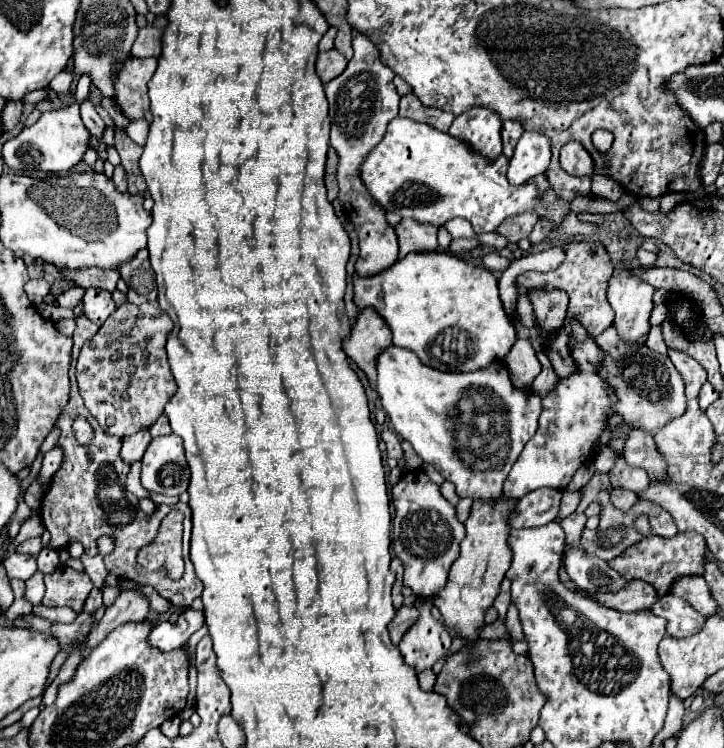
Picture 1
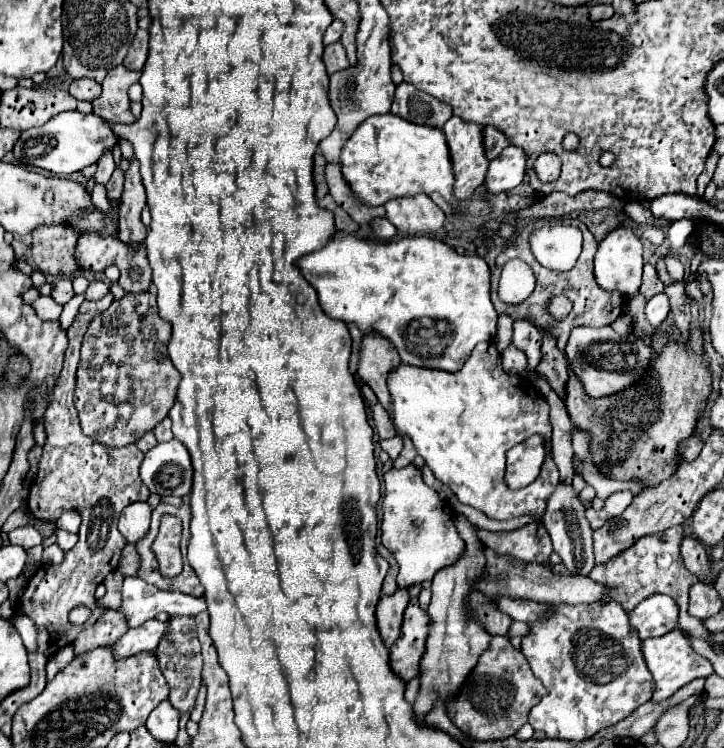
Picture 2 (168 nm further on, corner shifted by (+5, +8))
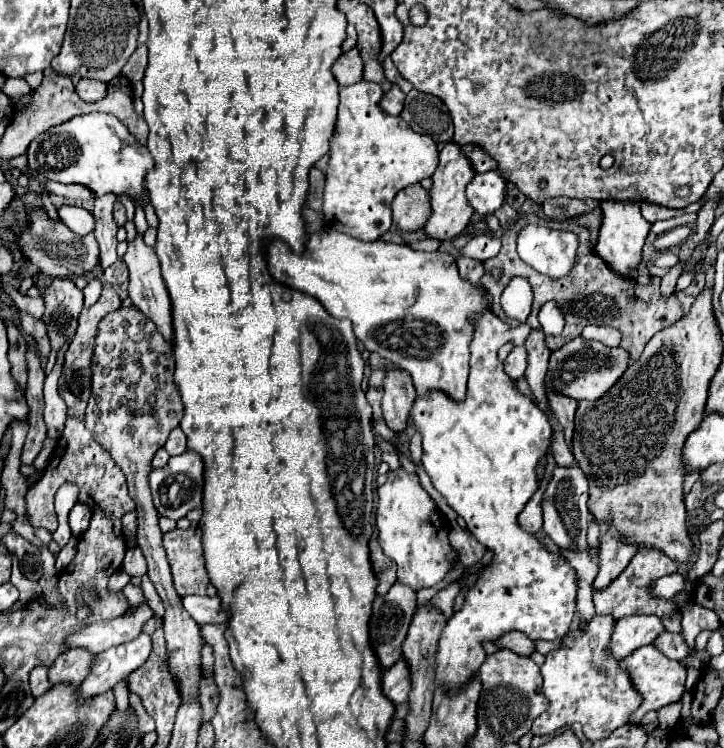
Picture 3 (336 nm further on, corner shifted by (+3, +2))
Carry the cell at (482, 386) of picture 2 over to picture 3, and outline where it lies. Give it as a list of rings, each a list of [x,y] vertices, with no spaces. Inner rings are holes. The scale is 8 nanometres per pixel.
[[[494,312],[474,314],[472,316],[474,336],[470,342],[470,380],[468,394],[464,402],[454,402],[446,394],[426,394],[418,396],[410,412],[410,420],[416,426],[416,432],[422,434],[422,466],[430,476],[434,488],[444,496],[448,506],[464,518],[466,528],[476,536],[476,540],[490,552],[494,558],[480,572],[476,582],[466,590],[462,608],[446,622],[434,664],[434,682],[436,688],[442,688],[446,694],[458,694],[466,684],[472,682],[480,670],[486,652],[482,642],[496,642],[504,634],[518,630],[530,640],[556,640],[568,634],[574,610],[576,610],[576,572],[562,560],[558,554],[548,552],[534,534],[528,534],[518,524],[518,514],[524,510],[532,494],[538,490],[536,484],[536,464],[550,448],[552,428],[544,412],[526,396],[522,396],[514,382],[504,374],[502,362],[498,360],[498,348],[506,342],[526,342],[532,328],[528,322],[512,328],[502,322]]]

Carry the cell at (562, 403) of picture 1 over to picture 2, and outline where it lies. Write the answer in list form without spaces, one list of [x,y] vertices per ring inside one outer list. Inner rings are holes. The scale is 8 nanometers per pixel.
[[[530,436],[522,444],[508,450],[506,458],[506,486],[510,490],[520,490],[536,480],[546,460],[546,442],[540,436]]]

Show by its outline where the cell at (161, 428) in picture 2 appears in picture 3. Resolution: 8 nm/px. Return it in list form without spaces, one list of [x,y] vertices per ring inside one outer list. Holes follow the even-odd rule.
[[[174,428],[164,444],[164,448],[168,450],[170,456],[178,456],[182,452],[186,452],[186,438],[184,438],[184,432],[180,428]]]

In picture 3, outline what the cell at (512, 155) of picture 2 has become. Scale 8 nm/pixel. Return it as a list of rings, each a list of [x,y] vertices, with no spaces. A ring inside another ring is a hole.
[[[498,170],[476,174],[472,182],[466,186],[468,204],[478,214],[494,214],[504,202],[506,180],[500,176]]]

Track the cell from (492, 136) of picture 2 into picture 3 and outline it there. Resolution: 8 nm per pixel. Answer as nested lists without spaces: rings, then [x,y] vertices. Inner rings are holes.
[[[466,144],[462,146],[466,158],[472,162],[472,170],[476,174],[482,174],[482,172],[490,172],[490,170],[496,170],[496,160],[488,158],[488,154],[480,148],[480,146],[472,146],[472,144]]]

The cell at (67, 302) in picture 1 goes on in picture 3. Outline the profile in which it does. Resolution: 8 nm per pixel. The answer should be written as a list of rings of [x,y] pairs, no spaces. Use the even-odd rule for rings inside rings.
[[[54,278],[44,290],[44,304],[46,310],[42,322],[46,324],[52,346],[50,362],[54,362],[58,350],[76,334],[78,316],[84,306],[84,294],[70,278]]]

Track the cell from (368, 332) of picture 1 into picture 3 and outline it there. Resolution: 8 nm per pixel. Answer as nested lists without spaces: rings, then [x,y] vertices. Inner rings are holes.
[[[388,370],[384,380],[382,412],[388,428],[392,428],[396,434],[406,430],[414,400],[416,390],[412,378],[404,370]]]

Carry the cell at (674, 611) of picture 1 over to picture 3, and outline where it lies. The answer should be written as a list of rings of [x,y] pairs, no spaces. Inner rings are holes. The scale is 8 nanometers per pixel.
[[[658,616],[620,618],[614,626],[606,652],[608,656],[622,660],[628,654],[632,654],[636,648],[652,644],[660,632],[664,632],[664,626]]]

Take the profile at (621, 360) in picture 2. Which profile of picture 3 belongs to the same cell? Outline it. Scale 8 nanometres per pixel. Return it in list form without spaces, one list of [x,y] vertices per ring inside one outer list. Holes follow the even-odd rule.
[[[574,338],[566,342],[560,350],[550,354],[550,364],[544,378],[544,390],[564,394],[568,398],[580,400],[598,400],[604,396],[616,380],[628,368],[628,352],[622,348],[608,348],[600,342],[588,342],[584,338]]]

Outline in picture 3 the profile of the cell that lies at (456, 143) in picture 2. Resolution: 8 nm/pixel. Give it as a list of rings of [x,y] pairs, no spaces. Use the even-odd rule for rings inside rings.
[[[448,142],[444,146],[444,150],[440,152],[440,162],[436,166],[436,172],[432,174],[432,180],[434,180],[434,184],[430,188],[430,208],[432,208],[432,212],[430,212],[430,216],[428,216],[428,220],[422,228],[428,238],[450,240],[450,238],[464,232],[464,228],[468,226],[470,216],[474,212],[470,208],[470,204],[466,202],[466,194],[464,194],[466,184],[472,178],[474,178],[474,170],[472,170],[468,158],[462,154],[462,148],[454,142]]]

